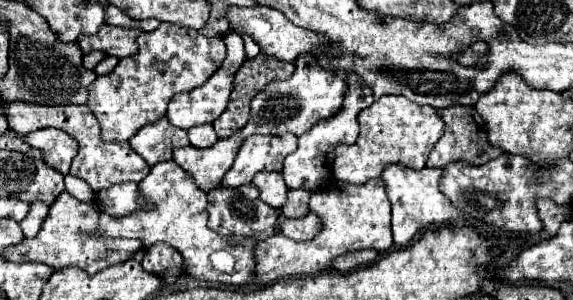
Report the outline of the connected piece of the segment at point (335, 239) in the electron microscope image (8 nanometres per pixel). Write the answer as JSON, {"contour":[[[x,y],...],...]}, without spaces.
{"contour":[[[335,181],[321,191],[315,191],[311,197],[311,211],[321,217],[323,231],[311,241],[293,241],[275,233],[273,237],[259,241],[255,245],[255,277],[253,283],[273,283],[285,275],[315,275],[331,267],[331,261],[347,251],[359,249],[375,249],[387,251],[393,245],[391,237],[391,205],[385,193],[383,183],[365,183],[365,185],[349,185]]]}

